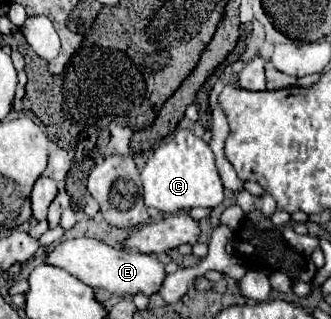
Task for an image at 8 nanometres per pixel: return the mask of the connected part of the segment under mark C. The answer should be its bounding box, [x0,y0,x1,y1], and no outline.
[142,130,224,214]

